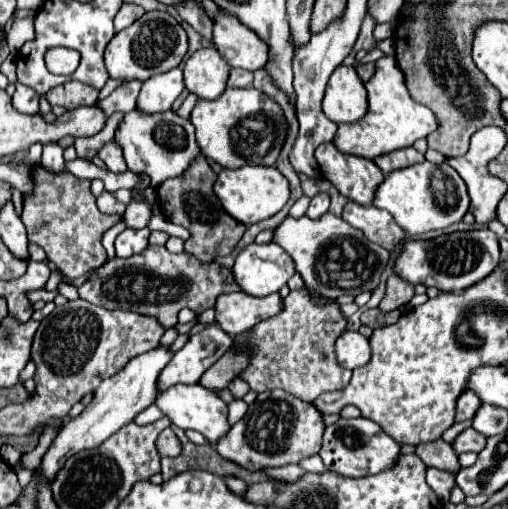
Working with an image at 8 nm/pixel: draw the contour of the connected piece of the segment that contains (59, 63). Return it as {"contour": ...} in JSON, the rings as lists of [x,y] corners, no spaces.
{"contour":[[[56,46],[46,52],[44,60],[50,72],[57,75],[70,75],[79,65],[80,53],[73,49]]]}

